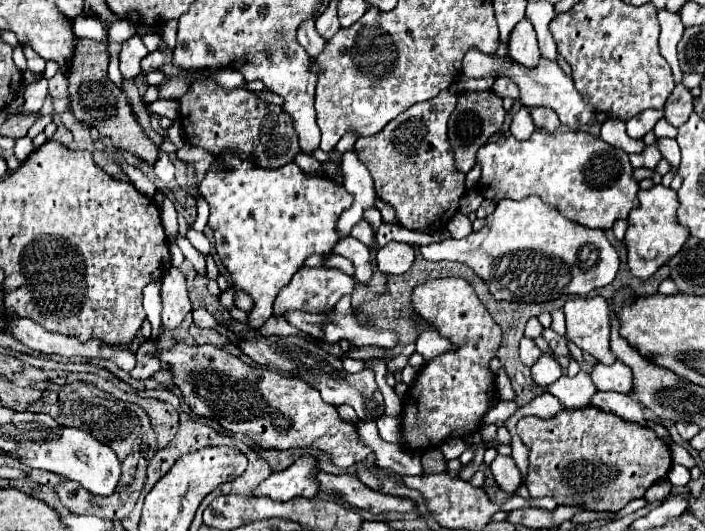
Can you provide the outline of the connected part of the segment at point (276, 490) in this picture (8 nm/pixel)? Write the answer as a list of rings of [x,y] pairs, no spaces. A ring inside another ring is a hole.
[[[302,456],[292,466],[288,466],[282,472],[274,472],[268,480],[264,480],[254,494],[256,496],[268,496],[278,502],[286,502],[298,496],[314,498],[320,492],[320,486],[316,484],[314,474],[318,474],[318,460],[314,456]]]

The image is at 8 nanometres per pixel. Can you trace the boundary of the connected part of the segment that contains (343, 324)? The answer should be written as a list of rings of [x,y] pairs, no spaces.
[[[344,296],[336,308],[328,314],[304,314],[304,312],[288,312],[286,320],[296,328],[304,330],[312,338],[322,342],[334,344],[340,340],[356,342],[356,346],[384,346],[392,348],[396,344],[394,332],[376,332],[376,330],[362,330],[356,322],[356,316],[350,312],[350,296]]]

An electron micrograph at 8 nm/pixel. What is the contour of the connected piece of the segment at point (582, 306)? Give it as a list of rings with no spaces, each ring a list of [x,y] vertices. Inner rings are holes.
[[[602,296],[574,298],[564,304],[566,336],[580,350],[592,354],[600,364],[612,364],[616,358],[610,354],[610,316],[608,302]]]

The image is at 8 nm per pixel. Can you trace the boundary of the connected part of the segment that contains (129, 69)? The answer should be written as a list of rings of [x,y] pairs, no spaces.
[[[138,36],[128,38],[122,44],[122,50],[120,50],[120,56],[118,56],[122,78],[132,80],[134,76],[138,76],[140,74],[140,58],[144,58],[146,54],[148,54],[148,50]]]

